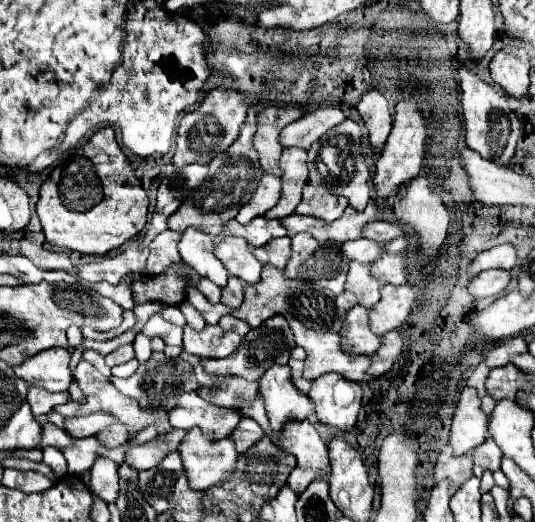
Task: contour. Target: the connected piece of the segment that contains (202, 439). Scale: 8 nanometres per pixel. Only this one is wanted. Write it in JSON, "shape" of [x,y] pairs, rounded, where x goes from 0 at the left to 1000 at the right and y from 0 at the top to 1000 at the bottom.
{"shape":[[[372,820],[350,828],[335,854],[335,870],[342,877],[353,927],[364,939],[387,939],[424,923],[424,916],[439,904],[439,885],[447,877],[428,835],[394,843]]]}

